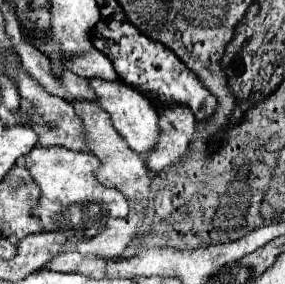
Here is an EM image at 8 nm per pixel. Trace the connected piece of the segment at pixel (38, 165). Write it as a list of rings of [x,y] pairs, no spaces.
[[[36,146],[26,156],[28,170],[38,182],[42,196],[36,214],[48,232],[70,232],[70,236],[94,236],[108,218],[128,216],[128,202],[116,188],[106,188],[96,180],[100,160],[88,152],[72,152],[60,146]]]

